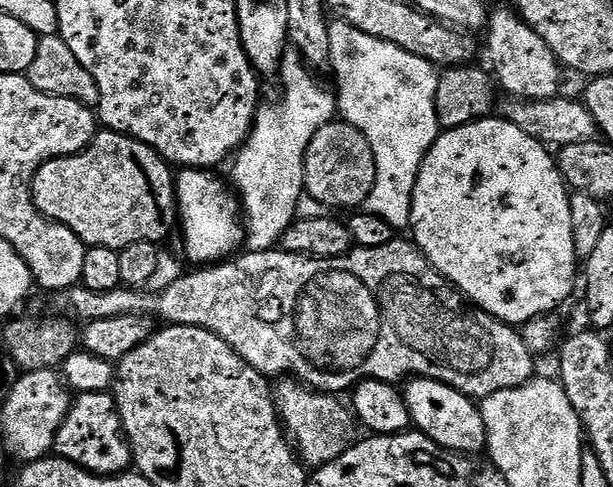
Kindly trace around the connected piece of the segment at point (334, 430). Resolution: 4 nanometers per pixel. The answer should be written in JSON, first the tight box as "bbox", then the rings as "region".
{"bbox":[274,380,357,468],"region":[[[283,380],[280,386],[274,387],[275,407],[279,409],[279,420],[283,423],[283,429],[289,435],[300,459],[308,467],[318,468],[326,466],[327,463],[337,460],[356,441],[357,419],[346,405],[339,403],[338,397],[312,390],[311,387],[303,385],[298,380]]]}

